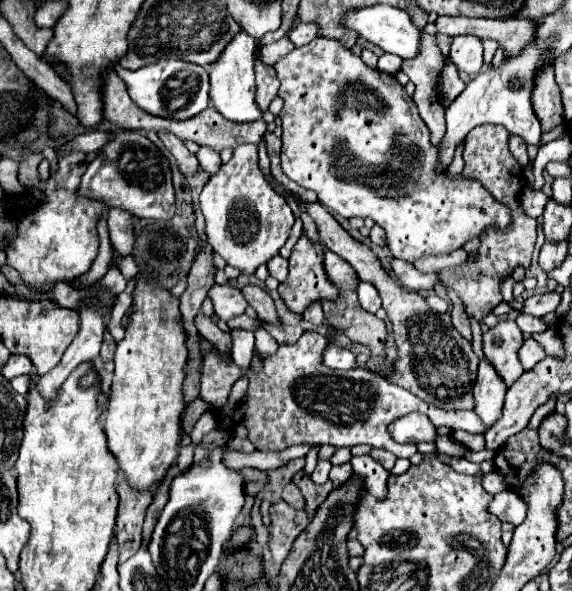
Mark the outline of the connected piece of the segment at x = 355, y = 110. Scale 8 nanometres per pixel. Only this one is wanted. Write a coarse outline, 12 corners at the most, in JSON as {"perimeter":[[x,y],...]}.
{"perimeter":[[321,36],[273,68],[283,172],[395,258],[509,208],[439,152],[395,76]]}

